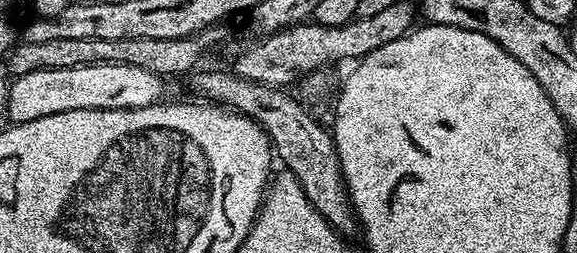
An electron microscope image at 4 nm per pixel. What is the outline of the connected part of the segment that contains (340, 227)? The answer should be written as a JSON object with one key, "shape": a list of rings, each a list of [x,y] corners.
{"shape":[[[221,69],[202,71],[193,75],[195,77],[191,81],[192,89],[210,102],[244,113],[246,117],[252,117],[269,136],[276,160],[280,164],[282,161],[285,164],[282,166],[299,179],[299,185],[303,187],[307,199],[311,199],[315,211],[319,211],[325,222],[338,233],[356,234],[359,222],[349,201],[349,193],[345,189],[345,180],[339,167],[339,155],[335,151],[332,132],[326,126],[324,129],[284,88],[260,85],[238,77],[232,71],[226,73]]]}

